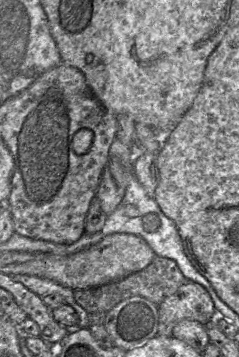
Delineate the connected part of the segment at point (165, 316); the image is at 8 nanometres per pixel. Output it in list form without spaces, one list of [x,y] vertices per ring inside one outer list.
[[[187,280],[158,305],[157,335],[173,337],[173,328],[181,320],[188,319],[208,325],[215,322],[217,316],[214,303],[206,289]]]

